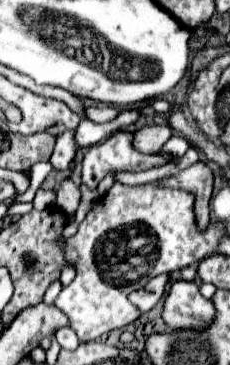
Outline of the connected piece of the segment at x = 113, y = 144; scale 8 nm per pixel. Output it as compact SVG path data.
M117 130L99 146L85 150L81 184L93 190L109 172L141 172L163 164L167 160L161 154L143 154L133 148L133 132Z

